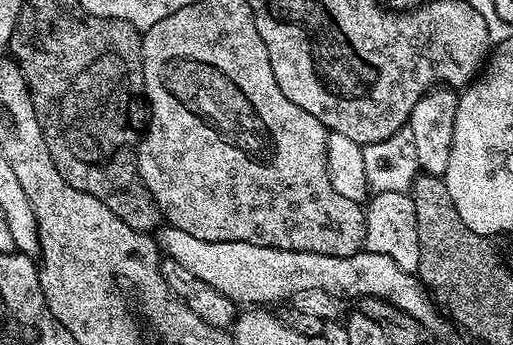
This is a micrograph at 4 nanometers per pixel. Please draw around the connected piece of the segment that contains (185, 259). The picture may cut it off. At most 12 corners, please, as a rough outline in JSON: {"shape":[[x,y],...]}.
{"shape":[[205,241],[162,252],[237,305],[339,291],[335,254]]}

